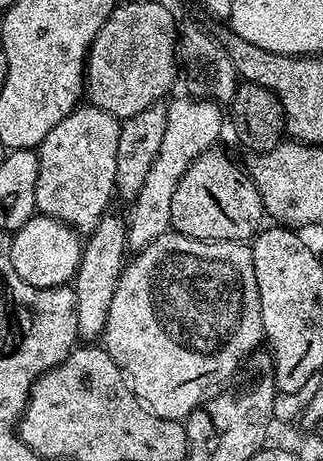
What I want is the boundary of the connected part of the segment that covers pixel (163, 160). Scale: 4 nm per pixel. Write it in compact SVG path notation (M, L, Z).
M180 96L168 102L167 131L163 134L159 155L155 155L155 163L151 163L151 171L147 171L143 191L139 191L137 200L132 202L130 209L133 210L127 213L127 245L133 251L147 248L151 242L159 239L159 235L170 232L171 199L175 196L175 187L179 187L179 179L183 179L187 167L191 167L199 155L218 144L222 106L212 99Z

